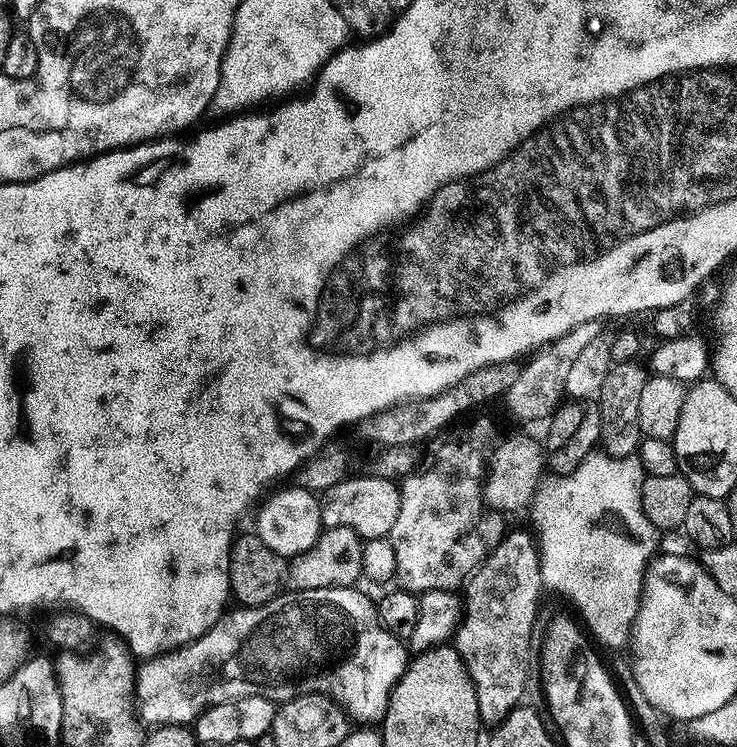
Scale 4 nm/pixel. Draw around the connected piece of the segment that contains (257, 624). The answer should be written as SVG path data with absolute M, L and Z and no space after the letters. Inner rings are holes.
M359 587L351 588L323 588L322 590L306 590L305 592L285 591L283 594L274 597L270 602L266 602L257 608L246 608L243 606L233 607L225 611L220 621L211 628L206 634L202 634L197 640L189 640L183 646L174 648L170 652L163 652L160 656L154 656L143 661L139 665L136 673L136 700L142 706L140 716L143 723L148 726L161 725L191 725L203 714L210 704L221 704L230 702L238 698L250 698L251 696L261 696L267 700L283 702L293 700L295 696L301 694L323 694L331 697L338 703L341 709L344 709L349 717L360 726L376 726L383 721L386 710L388 709L388 700L392 696L396 683L404 676L404 671L410 663L410 652L402 643L401 637L395 636L389 632L383 624L380 623L380 615L377 605L372 604L372 600L364 592L359 592Z

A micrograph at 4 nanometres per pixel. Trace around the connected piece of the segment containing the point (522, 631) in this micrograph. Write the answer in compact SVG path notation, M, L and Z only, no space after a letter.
M509 531L463 585L462 615L454 637L454 647L460 653L474 682L480 718L485 725L501 724L506 714L510 714L523 701L520 699L524 696L524 683L528 680L528 647L532 644L532 627L536 624L540 592L544 591L544 579L540 573L540 549L531 531Z

